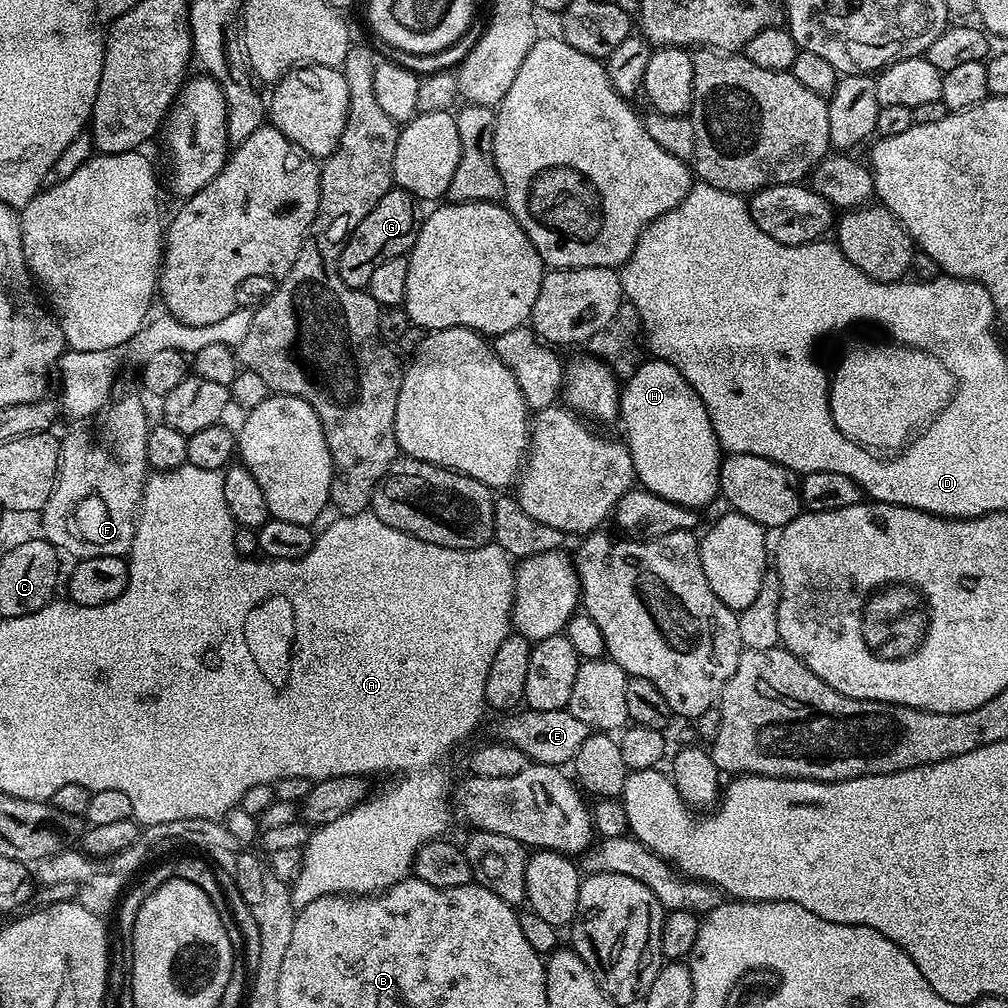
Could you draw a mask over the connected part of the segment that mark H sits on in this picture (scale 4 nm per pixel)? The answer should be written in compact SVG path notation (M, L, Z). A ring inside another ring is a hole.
M646 358L638 370L634 370L634 374L623 381L618 420L619 423L624 423L624 432L628 435L626 443L636 467L636 480L648 492L693 510L701 510L712 499L717 499L722 459L720 443L714 434L714 426L710 422L710 414L706 414L702 398L698 398L694 386L690 386L690 382L686 382L686 378L682 378L682 374L678 374L670 362Z

